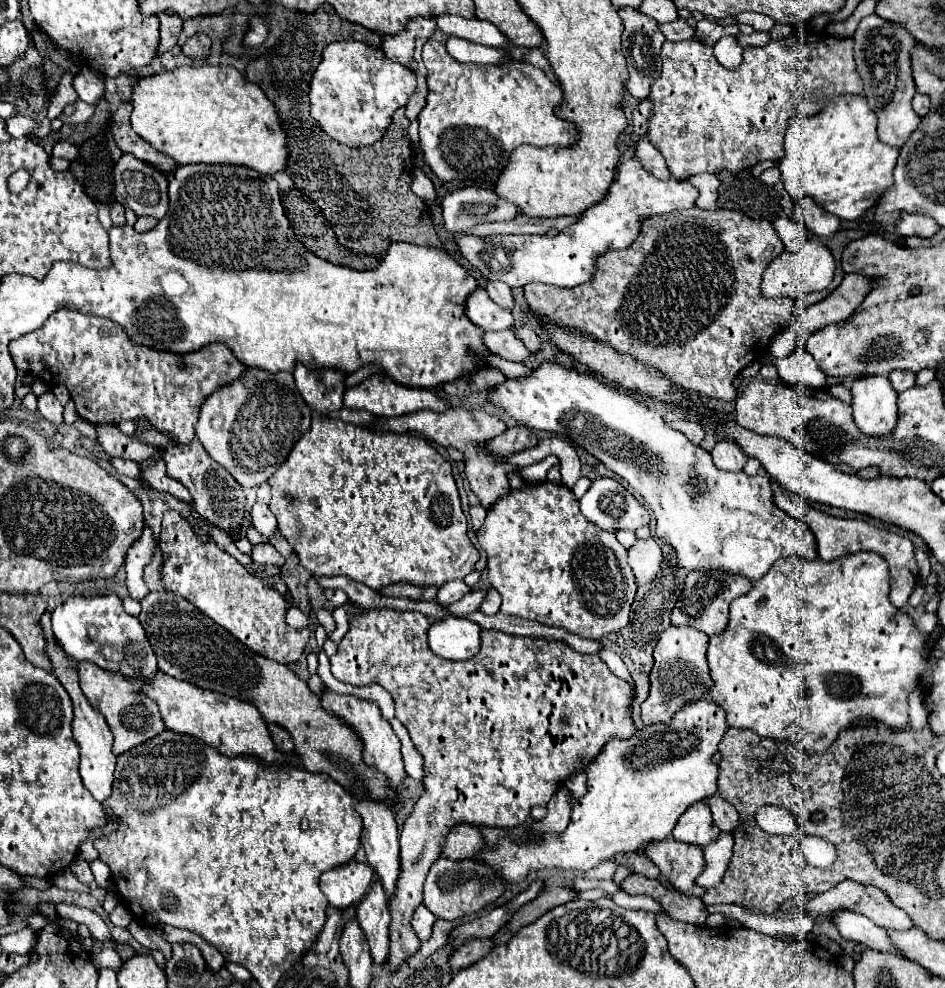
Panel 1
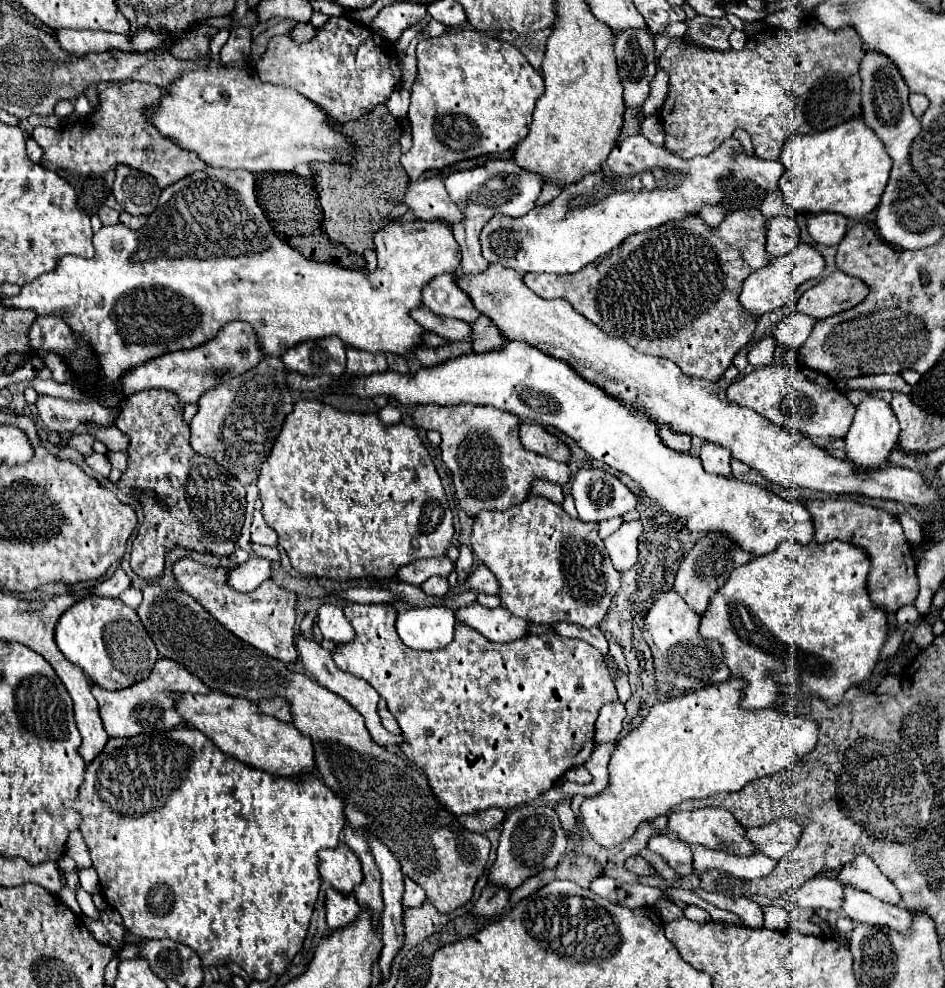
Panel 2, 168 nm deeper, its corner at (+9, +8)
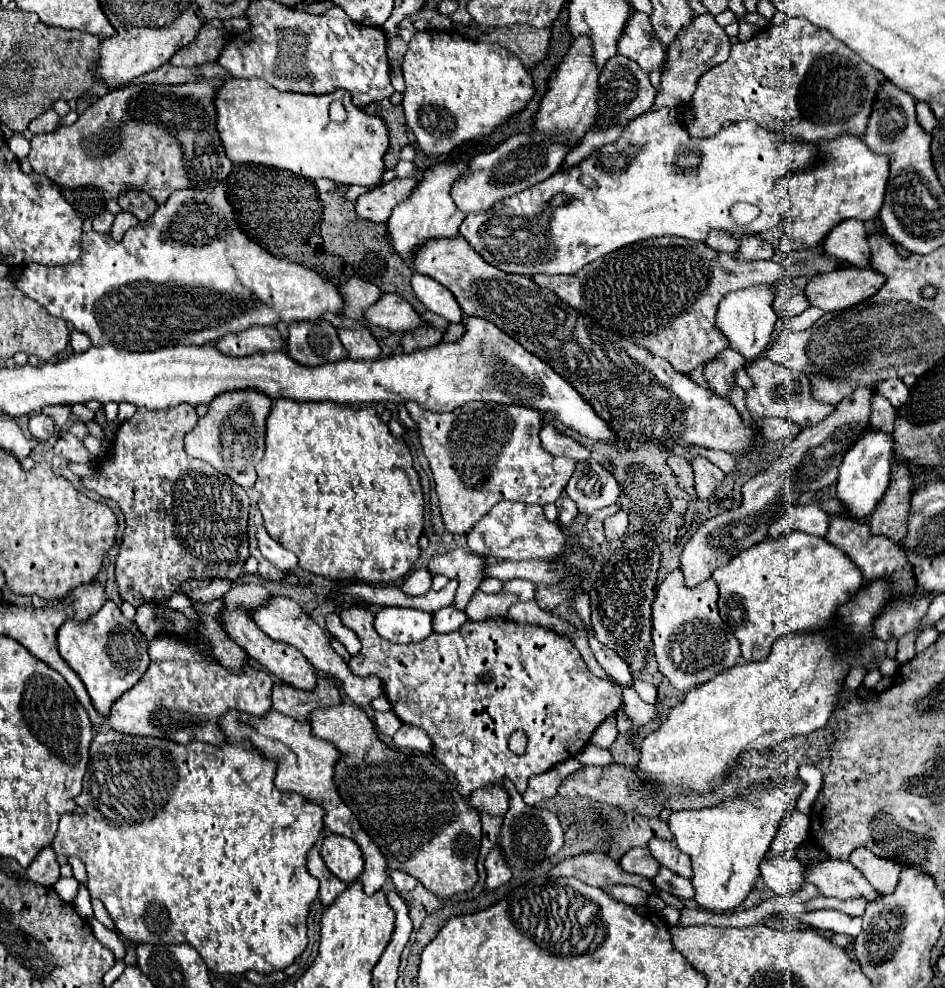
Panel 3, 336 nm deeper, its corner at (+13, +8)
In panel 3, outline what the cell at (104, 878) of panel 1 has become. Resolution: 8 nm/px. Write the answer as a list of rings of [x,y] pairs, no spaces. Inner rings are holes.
[[[80,886],[78,896],[74,898],[72,904],[74,904],[76,912],[78,912],[82,918],[86,918],[86,920],[92,920],[92,918],[94,918],[94,914],[92,914],[92,906],[90,906],[90,894],[88,894],[86,886]]]

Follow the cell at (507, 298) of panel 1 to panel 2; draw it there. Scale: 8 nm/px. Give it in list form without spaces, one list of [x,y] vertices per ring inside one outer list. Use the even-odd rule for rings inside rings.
[[[490,160],[478,168],[454,172],[444,180],[444,184],[450,194],[450,200],[464,212],[464,222],[452,228],[454,238],[462,248],[462,264],[460,264],[462,274],[482,274],[488,270],[488,262],[482,258],[478,242],[482,226],[496,214],[512,218],[528,214],[534,208],[534,202],[542,190],[542,184],[540,180],[536,180],[536,176],[520,172],[520,168],[516,168],[516,164],[512,164],[510,160]]]

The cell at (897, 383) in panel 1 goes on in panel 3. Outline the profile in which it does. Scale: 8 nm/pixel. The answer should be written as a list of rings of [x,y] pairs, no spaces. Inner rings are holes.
[[[896,378],[896,380],[884,380],[882,384],[876,386],[876,390],[878,390],[880,396],[888,398],[894,408],[904,406],[910,396],[910,389],[902,380],[898,380],[898,378]]]

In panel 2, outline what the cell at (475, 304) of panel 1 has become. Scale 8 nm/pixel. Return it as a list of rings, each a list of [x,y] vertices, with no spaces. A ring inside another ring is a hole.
[[[454,274],[438,276],[436,280],[432,280],[424,288],[422,298],[424,298],[424,304],[434,314],[440,314],[446,318],[458,318],[470,324],[480,318],[480,312],[474,308],[470,296],[462,292]]]

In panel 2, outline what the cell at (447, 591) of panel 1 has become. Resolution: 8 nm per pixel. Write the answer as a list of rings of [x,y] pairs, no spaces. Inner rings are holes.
[[[432,576],[422,584],[422,590],[428,592],[430,596],[444,596],[450,592],[450,584],[448,584],[448,578],[444,576]]]

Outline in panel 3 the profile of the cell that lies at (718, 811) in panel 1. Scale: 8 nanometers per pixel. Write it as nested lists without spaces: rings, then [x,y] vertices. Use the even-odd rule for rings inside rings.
[[[796,810],[778,828],[778,832],[770,844],[770,852],[772,854],[784,854],[786,850],[808,840],[808,836],[810,836],[810,818]]]

